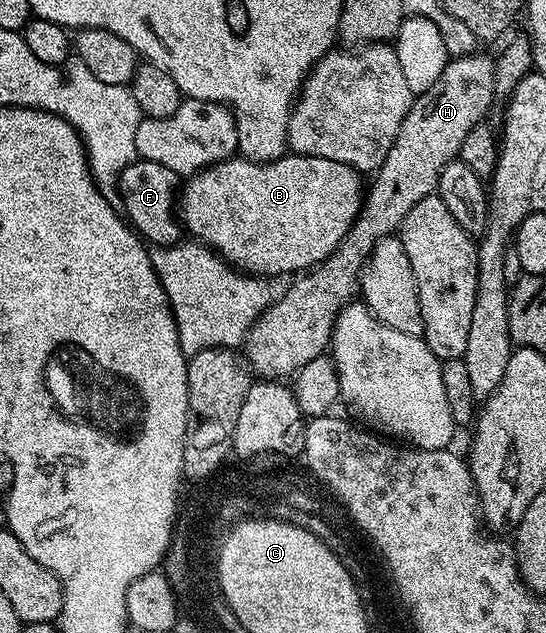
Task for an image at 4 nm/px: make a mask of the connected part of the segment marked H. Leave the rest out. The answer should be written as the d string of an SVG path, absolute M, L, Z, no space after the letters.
M482 52L467 54L463 58L451 58L447 67L437 76L433 85L418 95L412 101L405 120L401 120L401 128L397 128L397 140L393 140L393 148L389 148L389 156L374 171L375 178L365 190L365 197L362 206L359 207L359 215L355 223L345 232L345 236L337 244L337 248L325 261L319 263L310 272L304 273L296 286L291 286L283 295L278 295L277 300L272 301L267 311L261 314L251 326L245 339L245 362L248 367L260 379L283 380L288 376L299 373L309 360L321 356L331 345L331 333L335 327L335 317L341 312L341 308L356 297L361 286L361 275L371 254L383 238L392 237L402 227L405 216L421 204L430 194L436 193L439 189L441 172L450 162L456 161L459 156L459 149L465 140L465 136L474 126L484 121L491 110L491 101L496 101L495 92L495 64L496 59Z

